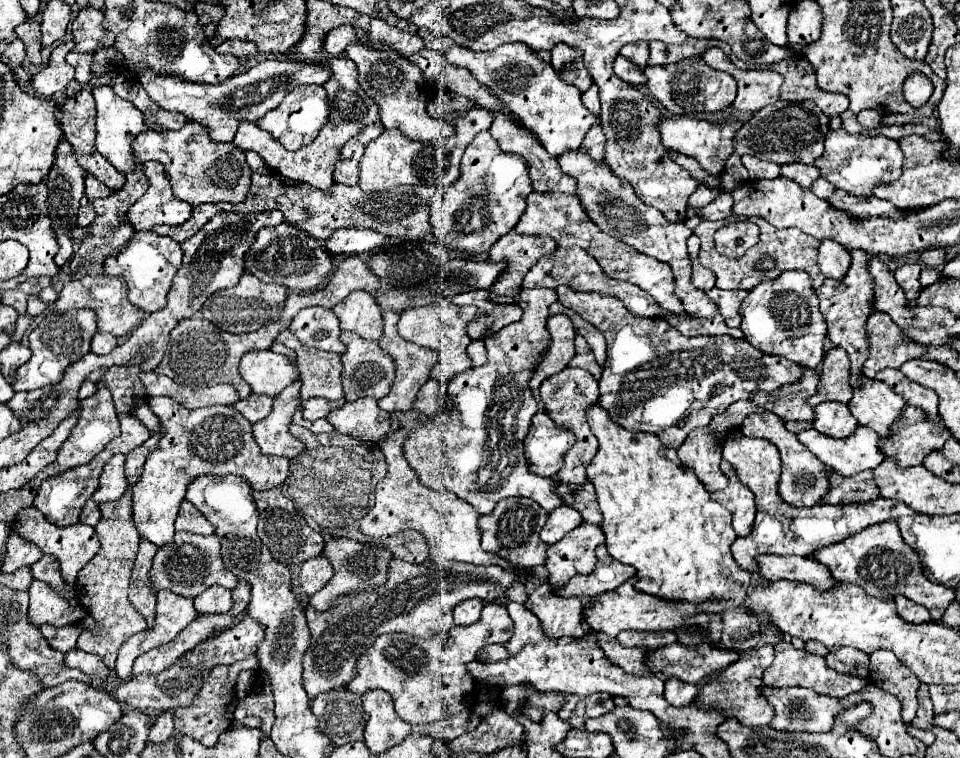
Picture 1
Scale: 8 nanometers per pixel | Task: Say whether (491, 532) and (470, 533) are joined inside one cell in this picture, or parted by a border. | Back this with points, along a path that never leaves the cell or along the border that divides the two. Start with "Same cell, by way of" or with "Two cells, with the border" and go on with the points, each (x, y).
Two cells, with the border (481, 515), (478, 520), (478, 526), (482, 530), (481, 547), (488, 552), (501, 556), (507, 563), (511, 563), (515, 567), (532, 569)

